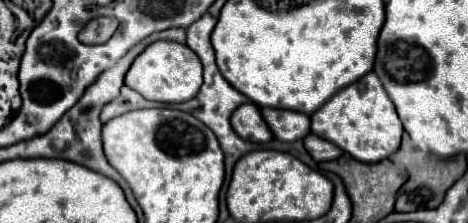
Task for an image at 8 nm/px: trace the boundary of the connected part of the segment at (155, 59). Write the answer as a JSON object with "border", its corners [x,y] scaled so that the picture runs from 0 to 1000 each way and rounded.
{"border":[[[342,179],[321,197],[278,296],[269,332],[269,386],[303,422],[312,448],[380,466],[406,448],[432,386],[432,287],[427,260],[402,224],[397,197]]]}

